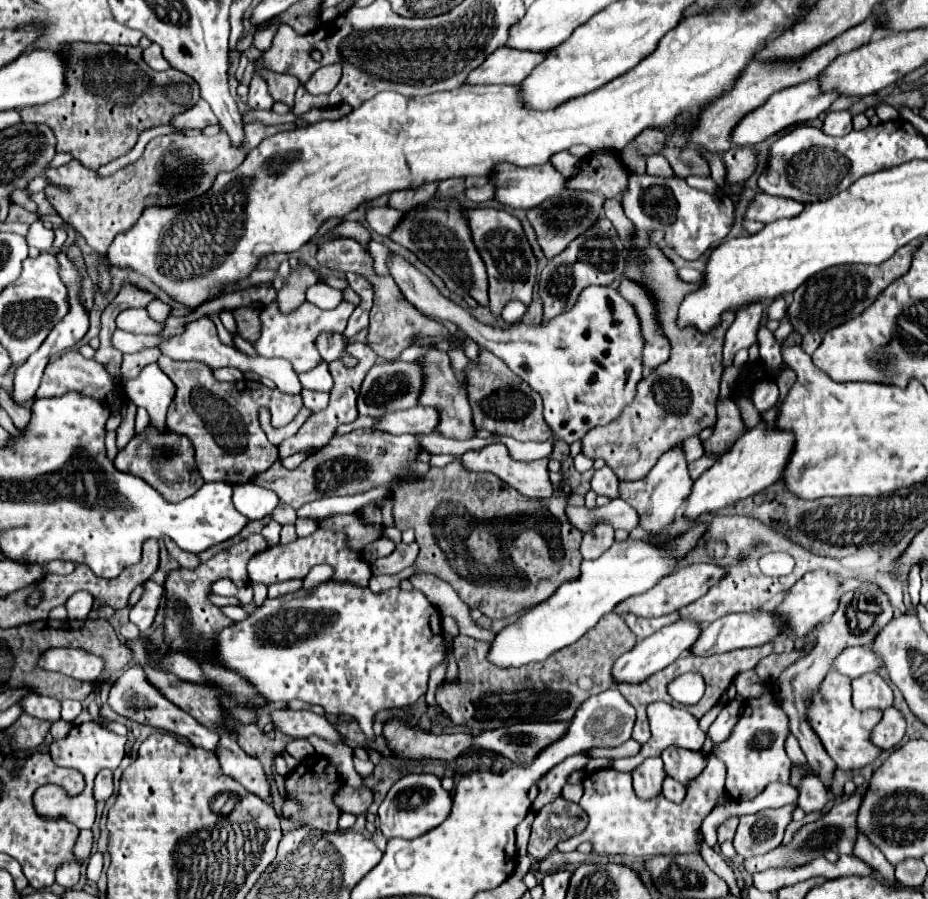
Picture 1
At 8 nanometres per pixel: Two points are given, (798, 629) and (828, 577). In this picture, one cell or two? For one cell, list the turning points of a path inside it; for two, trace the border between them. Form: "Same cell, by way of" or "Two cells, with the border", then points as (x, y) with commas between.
Same cell, by way of (815, 603)

